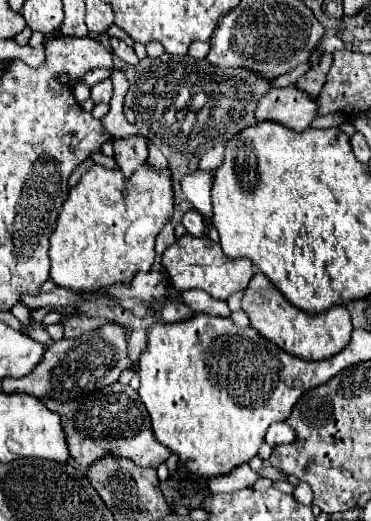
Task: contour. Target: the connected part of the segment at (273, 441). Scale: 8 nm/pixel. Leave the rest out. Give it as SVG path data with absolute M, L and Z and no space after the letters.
M273 423L265 435L265 443L269 443L271 447L281 445L281 443L289 443L295 439L293 429L287 423Z

